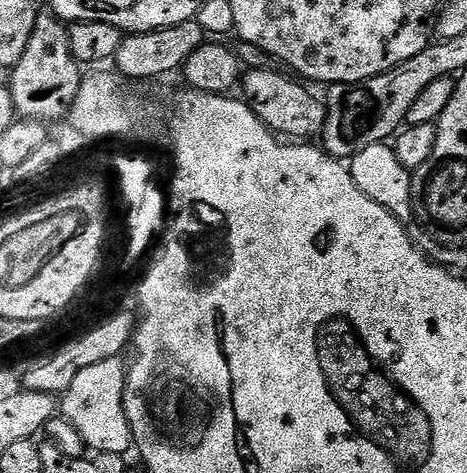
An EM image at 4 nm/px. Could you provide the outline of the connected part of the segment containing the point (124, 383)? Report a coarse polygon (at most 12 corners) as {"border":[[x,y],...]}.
{"border":[[123,357],[90,364],[59,413],[92,452],[133,449]]}

